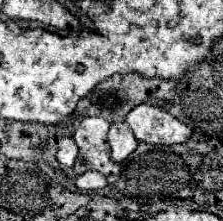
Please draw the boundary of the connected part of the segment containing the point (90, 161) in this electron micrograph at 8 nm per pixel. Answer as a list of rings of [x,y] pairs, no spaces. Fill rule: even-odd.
[[[86,117],[75,131],[74,140],[79,146],[79,158],[75,160],[73,172],[83,174],[85,170],[97,170],[115,182],[119,176],[119,164],[110,158],[107,132],[110,123],[102,117]]]

